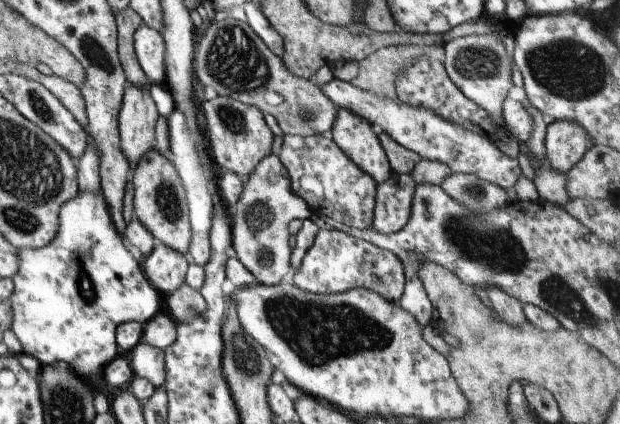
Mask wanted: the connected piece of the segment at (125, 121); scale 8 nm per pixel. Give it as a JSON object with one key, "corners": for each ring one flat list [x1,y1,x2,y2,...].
{"corners":[[127,83,119,113,120,143,128,163,134,167,138,160,155,146,155,122,158,110,149,87]]}

